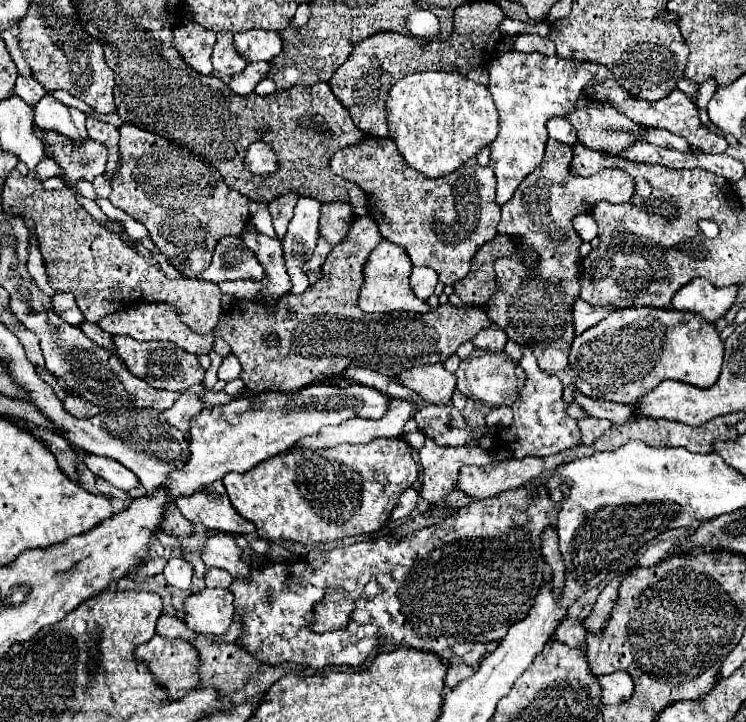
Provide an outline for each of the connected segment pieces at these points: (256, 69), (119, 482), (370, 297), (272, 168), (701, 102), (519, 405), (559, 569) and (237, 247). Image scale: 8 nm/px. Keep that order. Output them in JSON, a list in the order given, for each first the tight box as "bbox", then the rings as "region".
[{"bbox":[229,62,269,96],"region":[[[263,62],[247,64],[247,68],[243,72],[239,72],[239,76],[231,76],[229,88],[239,96],[247,96],[255,90],[259,80],[267,78],[267,70],[269,70],[269,64],[263,64]]]},{"bbox":[83,454,139,492],"region":[[[87,454],[87,458],[83,462],[95,476],[107,480],[115,488],[121,488],[121,490],[129,492],[131,488],[139,486],[139,482],[135,480],[135,474],[131,470],[123,468],[123,464],[119,464],[111,458],[99,458],[95,454]]]},{"bbox":[359,240,431,312],"region":[[[383,240],[379,248],[375,248],[375,254],[371,254],[371,260],[367,260],[365,282],[359,294],[359,308],[363,312],[429,312],[431,306],[427,304],[427,300],[419,300],[409,288],[411,270],[411,260],[407,260],[405,252],[401,252],[399,246]]]},{"bbox":[245,142,277,174],"region":[[[255,142],[247,150],[245,168],[255,174],[271,174],[277,172],[277,156],[265,142]]]},{"bbox":[697,80,717,110],"region":[[[707,80],[707,84],[701,84],[701,86],[699,86],[697,106],[699,106],[701,110],[705,110],[705,108],[707,108],[707,102],[709,102],[709,100],[711,100],[711,96],[715,94],[715,90],[717,90],[717,84],[715,84],[713,80]]]},{"bbox":[493,346,579,458],"region":[[[529,346],[525,348],[525,354],[519,364],[527,372],[527,382],[525,382],[525,388],[521,390],[519,400],[513,404],[513,414],[515,414],[513,426],[499,430],[499,434],[495,436],[493,448],[511,452],[513,458],[523,458],[523,456],[549,456],[553,452],[579,446],[577,420],[565,414],[567,402],[563,402],[561,398],[563,394],[561,380],[557,376],[549,376],[537,366],[537,360]]]},{"bbox":[541,526,563,596],"region":[[[549,526],[541,532],[541,552],[553,570],[553,586],[555,586],[555,594],[559,596],[559,588],[563,588],[563,560],[559,556],[555,526]]]},{"bbox":[199,236,263,284],"region":[[[227,236],[219,240],[213,252],[211,266],[199,278],[215,284],[223,280],[263,280],[263,268],[259,268],[255,256],[247,252],[247,246],[241,238]]]}]

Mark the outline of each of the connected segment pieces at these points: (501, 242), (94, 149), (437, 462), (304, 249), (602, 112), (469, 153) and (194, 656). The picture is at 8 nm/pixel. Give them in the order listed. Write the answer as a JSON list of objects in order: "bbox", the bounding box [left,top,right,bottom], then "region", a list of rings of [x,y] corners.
[{"bbox":[453,234,517,308],"region":[[[497,234],[491,242],[483,244],[473,256],[471,272],[459,284],[453,284],[455,294],[467,304],[485,308],[489,298],[499,290],[493,270],[495,260],[503,256],[513,256],[515,250],[517,250],[517,242],[505,234]]]},{"bbox":[45,132,109,186],"region":[[[45,132],[47,138],[47,156],[59,162],[65,170],[63,182],[75,186],[77,180],[93,180],[105,172],[109,150],[101,142],[87,138],[83,144],[69,144],[57,132]]]},{"bbox":[419,438,491,504],"region":[[[431,438],[425,440],[419,458],[423,466],[423,484],[419,494],[429,504],[437,504],[457,486],[455,482],[461,466],[487,466],[487,462],[491,462],[491,456],[479,446],[441,448]]]},{"bbox":[283,196,321,294],"region":[[[301,196],[295,204],[295,216],[289,224],[287,236],[283,238],[283,252],[285,252],[285,266],[291,276],[293,294],[301,294],[309,286],[307,270],[301,268],[315,250],[317,244],[317,222],[319,222],[321,204],[317,200]]]},{"bbox":[567,96,643,150],"region":[[[585,96],[567,120],[575,126],[579,142],[591,150],[625,150],[637,142],[637,134],[643,130],[609,106],[589,106],[589,98]]]},{"bbox":[385,72,499,178],"region":[[[417,72],[401,78],[385,100],[389,138],[397,144],[409,168],[427,178],[441,178],[459,170],[479,150],[487,148],[499,134],[499,114],[487,86],[477,84],[457,72]]]},{"bbox":[135,636,201,700],"region":[[[153,636],[149,642],[139,644],[135,648],[135,656],[147,662],[147,666],[153,672],[155,680],[159,680],[159,684],[167,688],[171,700],[179,700],[187,692],[191,692],[191,690],[195,690],[199,686],[199,664],[201,664],[201,658],[199,658],[197,648],[191,646],[187,640]]]}]

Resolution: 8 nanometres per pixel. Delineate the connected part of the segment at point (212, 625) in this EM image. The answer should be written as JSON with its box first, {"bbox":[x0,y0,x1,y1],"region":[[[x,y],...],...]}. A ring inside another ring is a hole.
{"bbox":[185,588,233,636],"region":[[[203,588],[185,600],[185,624],[199,634],[221,636],[233,622],[233,596],[223,588]]]}

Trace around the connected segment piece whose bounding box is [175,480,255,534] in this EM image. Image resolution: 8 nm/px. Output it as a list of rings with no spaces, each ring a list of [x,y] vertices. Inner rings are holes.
[[[221,480],[209,484],[207,488],[191,494],[177,496],[175,506],[193,524],[203,524],[207,530],[217,530],[225,534],[253,534],[255,526],[241,518],[229,502],[225,486]]]

